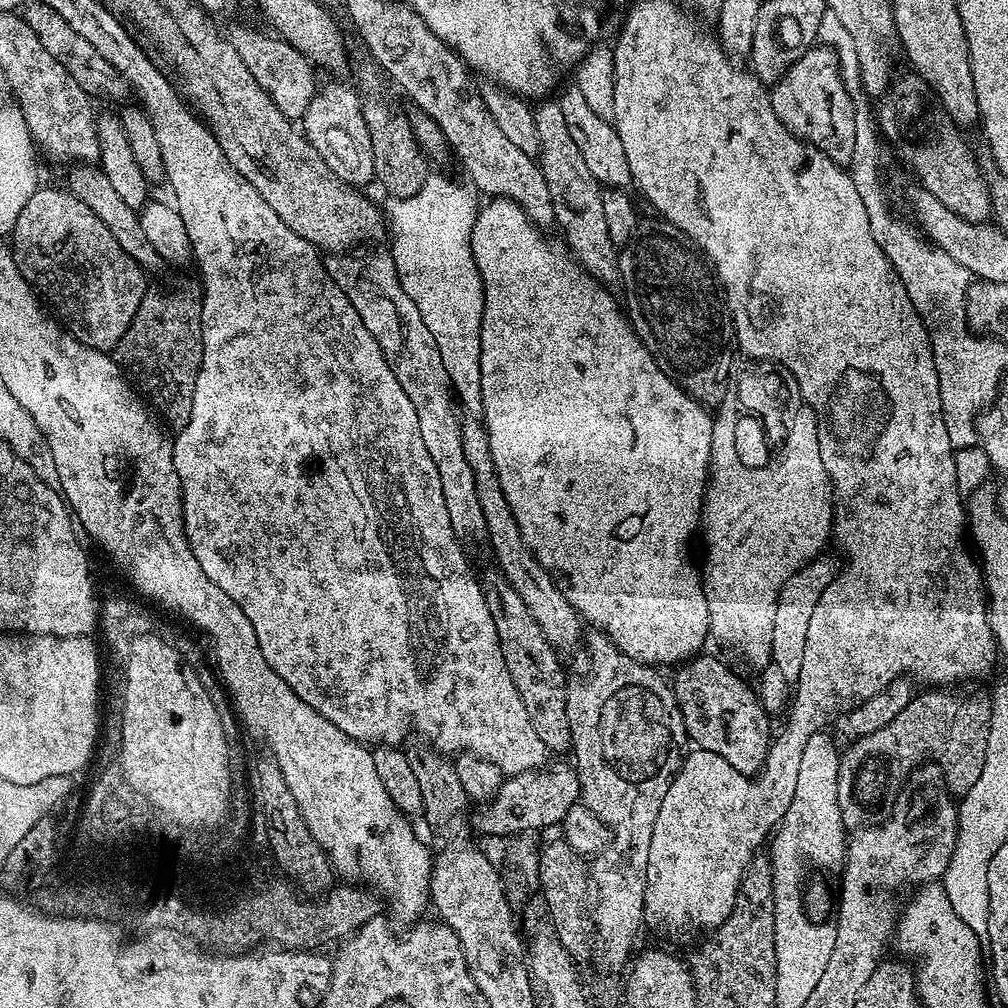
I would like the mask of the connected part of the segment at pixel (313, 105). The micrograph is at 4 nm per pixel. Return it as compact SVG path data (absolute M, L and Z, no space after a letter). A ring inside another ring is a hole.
M324 84L321 88L319 85L318 91L304 106L302 131L310 146L318 150L322 162L326 162L338 178L349 182L371 181L374 150L370 150L370 130L366 130L366 118L362 118L361 93L349 84Z

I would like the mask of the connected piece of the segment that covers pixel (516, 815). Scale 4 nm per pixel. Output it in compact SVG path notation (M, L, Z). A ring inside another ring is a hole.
M552 762L543 768L531 768L528 772L507 777L489 801L486 812L482 806L473 809L470 824L480 833L490 836L506 836L522 830L559 825L569 812L570 806L579 801L581 794L580 777L575 767L571 763Z

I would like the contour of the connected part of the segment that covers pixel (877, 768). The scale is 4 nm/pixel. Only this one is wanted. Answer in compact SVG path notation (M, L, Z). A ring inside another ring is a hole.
M928 691L932 692L924 692L921 696L920 693L913 695L906 710L902 710L902 714L898 714L892 722L882 726L880 730L858 736L841 755L840 803L849 825L867 826L885 819L896 807L908 777L925 762L939 764L957 793L969 792L974 782L978 782L982 774L982 766L986 766L986 744L990 742L991 699L987 695L979 696L976 692Z

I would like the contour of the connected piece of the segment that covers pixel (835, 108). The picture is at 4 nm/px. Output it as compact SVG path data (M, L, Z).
M813 46L799 56L786 70L784 77L774 85L770 92L774 114L791 130L795 136L809 142L819 142L825 149L832 150L836 140L851 141L858 127L856 108L852 105L853 93L844 85L844 76L840 73L840 59L827 46Z

